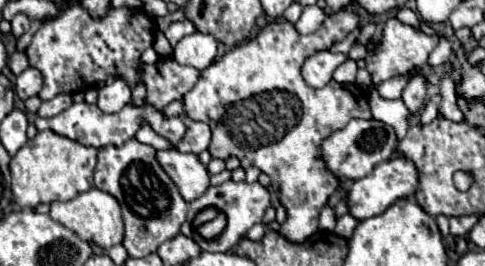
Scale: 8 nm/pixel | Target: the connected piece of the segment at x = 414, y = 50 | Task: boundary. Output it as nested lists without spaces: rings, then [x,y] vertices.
[[[389,18],[387,24],[385,24],[383,38],[381,38],[381,44],[379,44],[377,52],[367,54],[367,58],[365,58],[367,72],[371,74],[373,84],[377,86],[383,80],[389,80],[393,76],[409,76],[413,70],[419,70],[427,62],[429,54],[437,46],[437,42],[439,42],[437,34],[427,36],[425,32],[421,32],[421,30],[417,30],[413,26],[407,26],[407,24],[399,22],[397,18]]]

